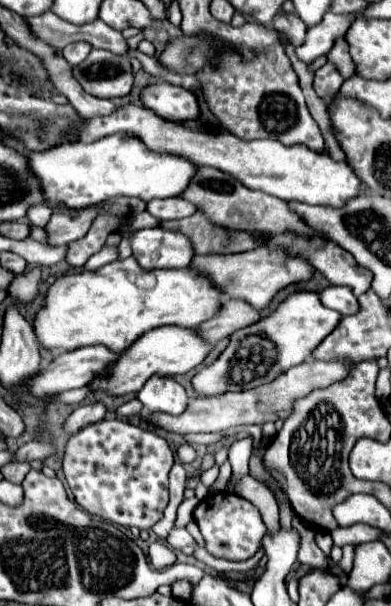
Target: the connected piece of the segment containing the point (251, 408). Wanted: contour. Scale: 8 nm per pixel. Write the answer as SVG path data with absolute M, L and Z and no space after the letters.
M307 358L303 364L283 372L279 378L275 378L269 384L261 384L257 388L241 390L241 392L225 392L217 396L197 396L189 402L187 410L179 416L171 414L157 414L151 412L147 416L147 424L175 432L175 434L189 434L189 432L223 432L233 426L245 426L245 424L265 424L265 422L277 422L279 418L287 418L291 414L291 406L295 398L307 396L307 392L315 388L329 386L331 382L337 382L339 378L347 376L351 364L345 362L319 362L313 358Z

